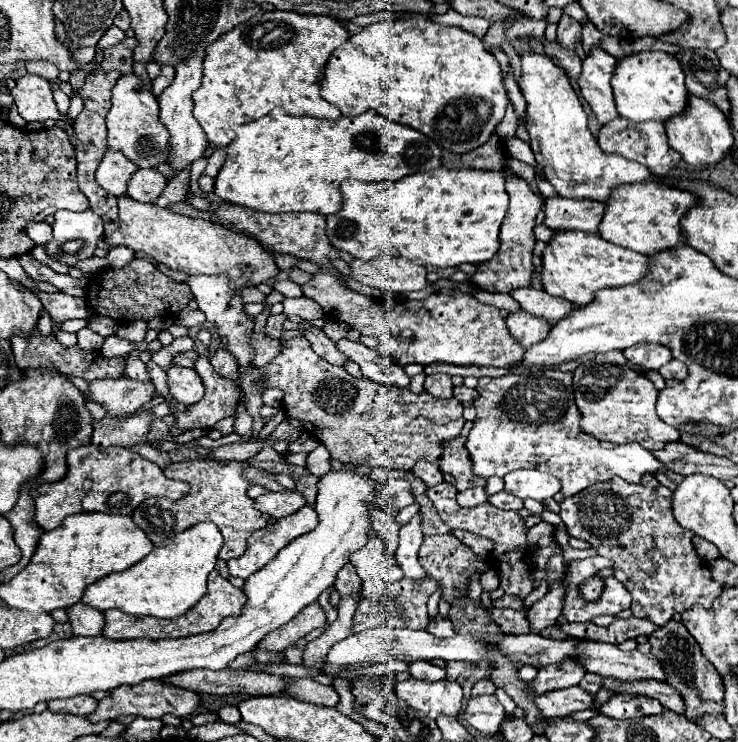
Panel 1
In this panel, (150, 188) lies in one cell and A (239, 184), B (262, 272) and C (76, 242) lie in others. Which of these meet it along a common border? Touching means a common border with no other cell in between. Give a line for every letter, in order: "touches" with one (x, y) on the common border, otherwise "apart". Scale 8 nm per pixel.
A: apart
B: touches (139, 201)
C: apart

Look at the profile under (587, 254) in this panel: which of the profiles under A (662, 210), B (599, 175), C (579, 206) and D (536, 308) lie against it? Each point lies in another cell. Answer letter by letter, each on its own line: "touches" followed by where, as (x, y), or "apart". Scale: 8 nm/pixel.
A: touches (622, 246)
B: apart
C: touches (577, 230)
D: touches (560, 297)

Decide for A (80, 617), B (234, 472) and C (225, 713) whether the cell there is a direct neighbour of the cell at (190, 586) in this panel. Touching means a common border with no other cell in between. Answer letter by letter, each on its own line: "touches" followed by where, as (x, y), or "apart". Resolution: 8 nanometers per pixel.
A: touches (92, 607)
B: touches (194, 525)
C: apart

